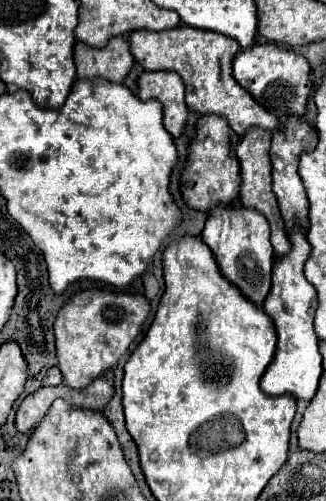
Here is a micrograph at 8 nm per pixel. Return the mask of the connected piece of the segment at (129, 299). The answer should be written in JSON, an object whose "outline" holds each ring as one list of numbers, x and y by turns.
{"outline":[[91,288,73,294,55,318,57,366,63,374,63,382,69,388,85,388,101,372,113,368,139,334,147,316,149,300,143,294,109,288]]}

